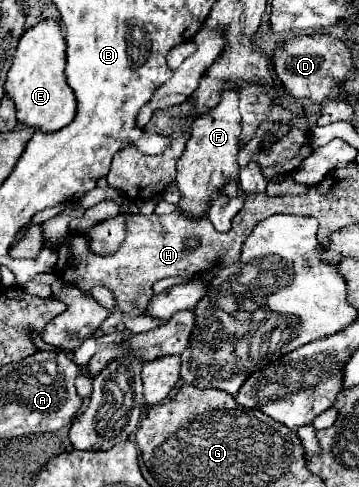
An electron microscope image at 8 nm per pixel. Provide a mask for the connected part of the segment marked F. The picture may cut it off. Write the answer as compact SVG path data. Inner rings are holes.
M238 87L226 89L220 103L198 117L192 123L192 139L186 145L186 151L178 159L178 189L182 201L178 207L188 215L204 215L210 195L224 187L230 179L238 179L238 151L240 151L240 113L238 113Z

